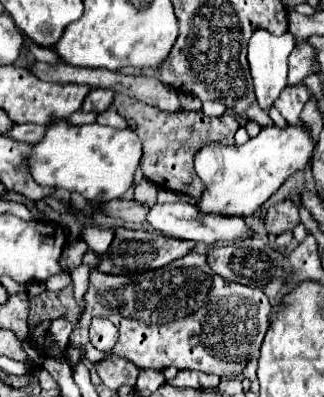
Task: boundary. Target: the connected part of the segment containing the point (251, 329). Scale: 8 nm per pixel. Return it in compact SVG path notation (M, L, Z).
M196 252L158 270L134 276L112 276L92 270L84 302L84 312L68 338L68 346L84 352L90 362L98 362L104 356L88 342L88 324L94 316L106 316L120 330L114 354L134 362L138 368L164 370L174 366L178 370L190 368L220 378L240 374L260 354L272 312L260 288L222 280L212 272L206 256Z

